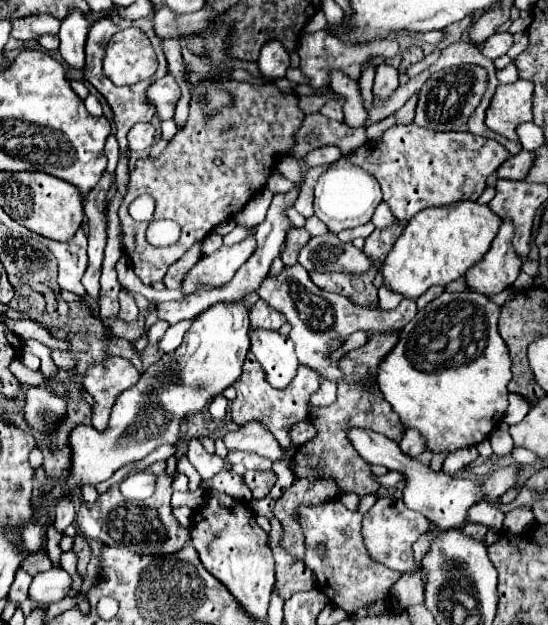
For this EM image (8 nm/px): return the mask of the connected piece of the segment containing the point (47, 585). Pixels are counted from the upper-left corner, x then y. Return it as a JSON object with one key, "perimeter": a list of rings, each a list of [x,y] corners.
{"perimeter":[[[51,568],[33,578],[29,586],[29,598],[37,606],[49,606],[57,600],[63,600],[71,590],[71,578],[63,568]]]}

